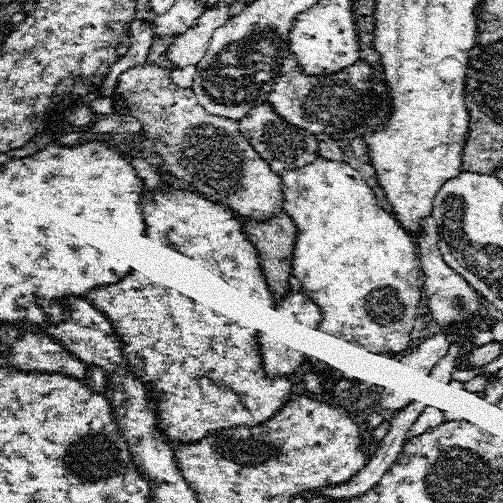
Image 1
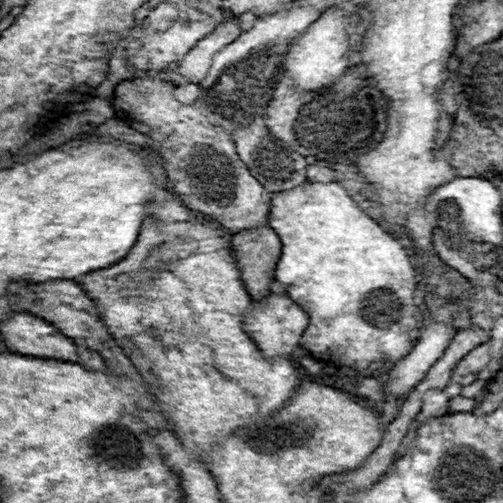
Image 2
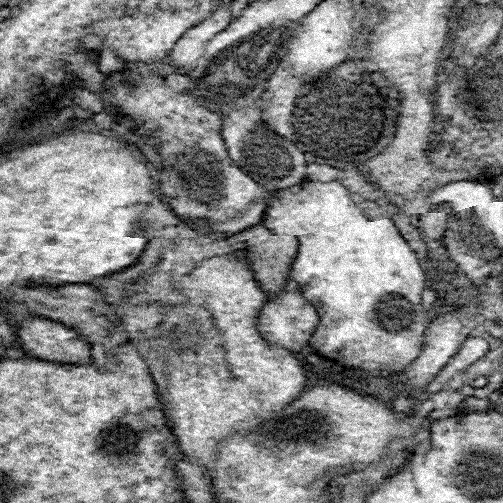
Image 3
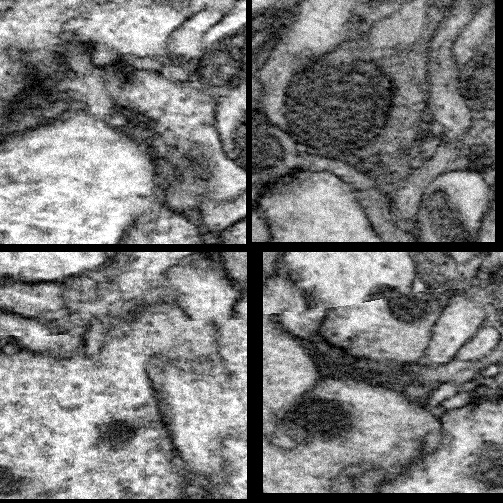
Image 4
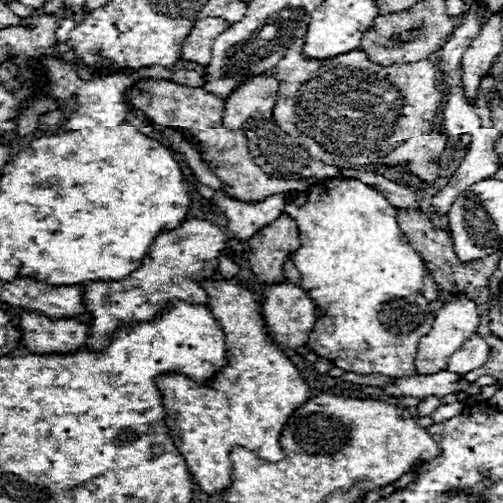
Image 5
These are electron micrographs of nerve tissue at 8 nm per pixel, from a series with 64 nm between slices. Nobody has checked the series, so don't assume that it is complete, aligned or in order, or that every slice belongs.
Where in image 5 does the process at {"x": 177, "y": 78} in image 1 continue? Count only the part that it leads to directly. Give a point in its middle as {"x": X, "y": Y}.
{"x": 189, "y": 78}

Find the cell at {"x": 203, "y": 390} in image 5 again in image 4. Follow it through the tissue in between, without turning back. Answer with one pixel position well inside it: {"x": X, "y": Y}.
{"x": 235, "y": 393}

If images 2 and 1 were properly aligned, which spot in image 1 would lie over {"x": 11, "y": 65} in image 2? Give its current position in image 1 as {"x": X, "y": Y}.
{"x": 26, "y": 57}

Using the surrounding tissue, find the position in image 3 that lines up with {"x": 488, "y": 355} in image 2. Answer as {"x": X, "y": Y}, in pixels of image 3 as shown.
{"x": 498, "y": 360}

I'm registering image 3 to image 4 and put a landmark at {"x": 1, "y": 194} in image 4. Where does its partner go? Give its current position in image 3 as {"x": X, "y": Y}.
{"x": 7, "y": 203}

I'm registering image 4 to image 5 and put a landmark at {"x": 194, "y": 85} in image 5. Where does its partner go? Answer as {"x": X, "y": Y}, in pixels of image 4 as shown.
{"x": 188, "y": 78}

